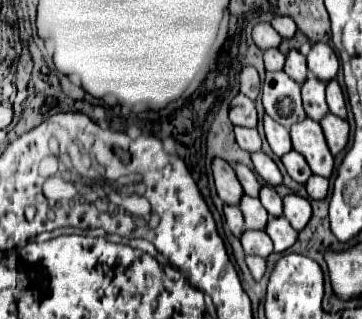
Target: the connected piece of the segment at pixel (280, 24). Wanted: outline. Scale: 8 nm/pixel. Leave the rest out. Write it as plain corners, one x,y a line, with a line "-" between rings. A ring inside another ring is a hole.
275,18
275,20
271,22
271,26
273,26
283,38
295,38
295,34
297,34
297,26
295,26
295,22
293,22
291,18

